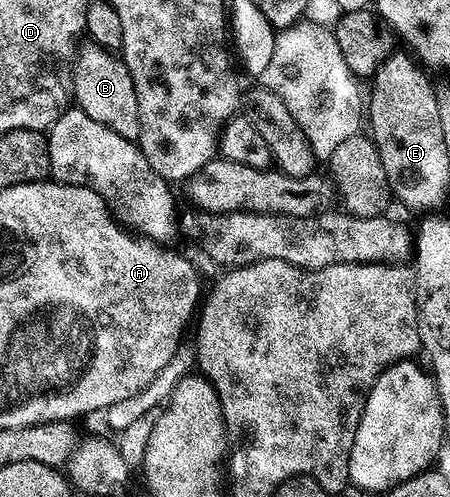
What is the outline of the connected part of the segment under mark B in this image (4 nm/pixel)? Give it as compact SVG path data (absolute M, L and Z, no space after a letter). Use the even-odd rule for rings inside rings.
M88 41L87 44L78 47L74 58L73 98L76 109L87 112L91 120L99 120L99 124L111 128L111 132L119 132L119 136L140 139L139 104L135 96L135 84L124 57L95 41Z

